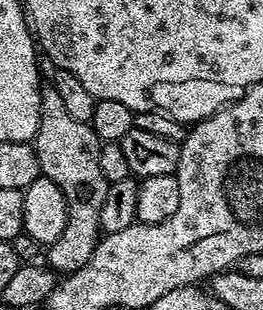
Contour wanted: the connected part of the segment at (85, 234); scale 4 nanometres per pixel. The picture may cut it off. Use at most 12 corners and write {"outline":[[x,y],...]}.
{"outline":[[52,85],[32,142],[42,175],[68,205],[45,248],[55,273],[92,257],[111,183],[102,143]]}

